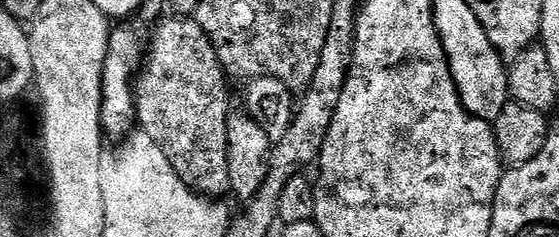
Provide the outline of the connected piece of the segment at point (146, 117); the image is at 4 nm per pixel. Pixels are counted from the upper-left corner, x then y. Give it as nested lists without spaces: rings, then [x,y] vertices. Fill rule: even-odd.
[[[191,17],[164,18],[154,30],[149,54],[137,83],[135,109],[137,123],[142,131],[169,157],[169,165],[185,181],[188,187],[204,197],[223,197],[231,189],[229,181],[229,157],[227,156],[227,117],[232,114],[231,95],[227,92],[229,76],[217,57],[217,49]]]

